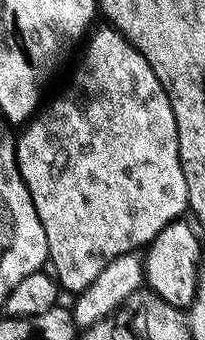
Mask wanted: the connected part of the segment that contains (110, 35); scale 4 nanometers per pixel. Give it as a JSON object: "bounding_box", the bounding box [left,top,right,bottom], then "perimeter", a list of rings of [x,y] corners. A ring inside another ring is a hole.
{"bounding_box":[16,27,189,294],"perimeter":[[[94,27],[88,33],[81,61],[61,96],[46,103],[16,137],[19,174],[31,194],[35,214],[43,222],[43,234],[47,234],[52,275],[70,294],[87,290],[99,278],[103,266],[119,254],[144,249],[163,226],[182,219],[189,207],[171,102],[147,58],[113,27],[104,27]]]}

